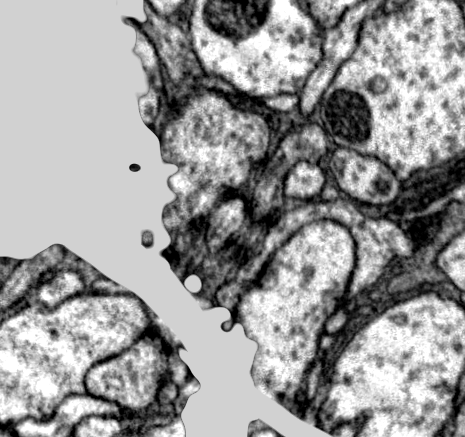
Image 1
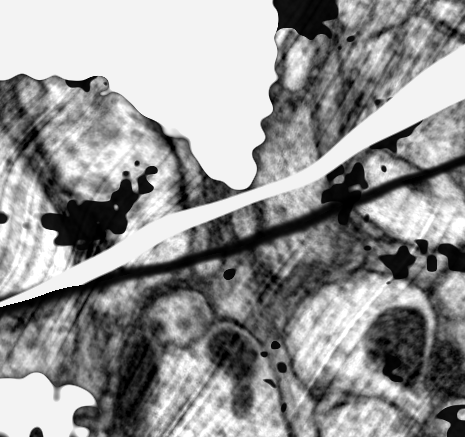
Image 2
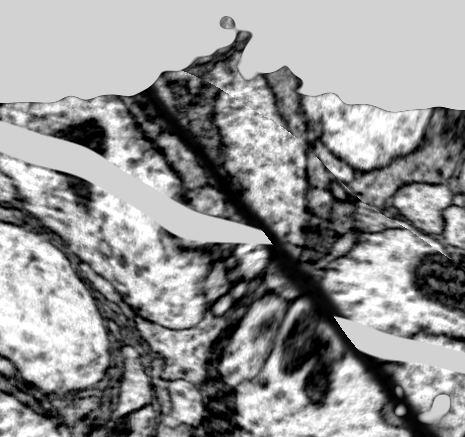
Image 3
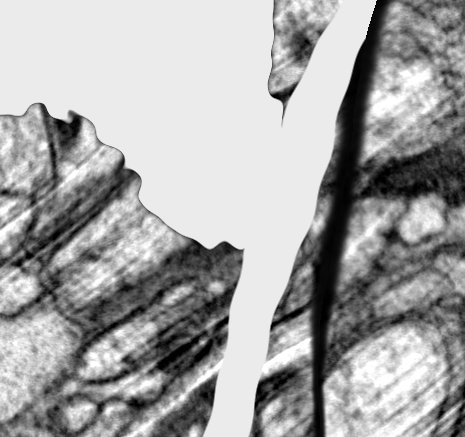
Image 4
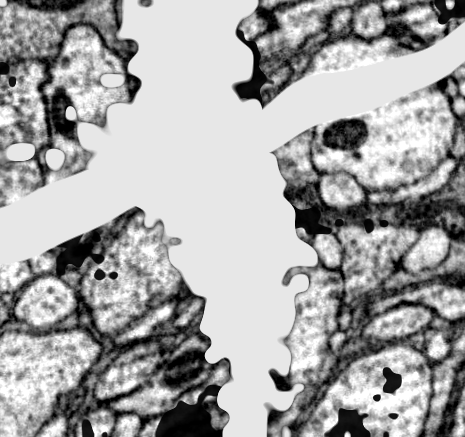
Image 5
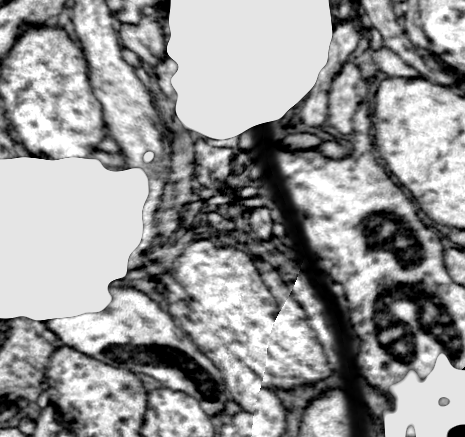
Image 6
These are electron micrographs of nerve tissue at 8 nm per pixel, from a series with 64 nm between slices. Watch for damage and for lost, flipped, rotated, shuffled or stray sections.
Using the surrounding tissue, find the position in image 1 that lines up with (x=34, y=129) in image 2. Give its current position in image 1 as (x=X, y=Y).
(x=295, y=405)

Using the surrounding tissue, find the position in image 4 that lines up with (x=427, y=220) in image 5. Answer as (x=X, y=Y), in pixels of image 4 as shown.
(x=417, y=183)

